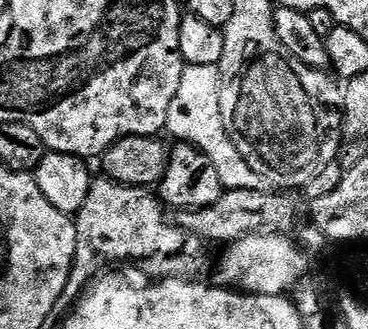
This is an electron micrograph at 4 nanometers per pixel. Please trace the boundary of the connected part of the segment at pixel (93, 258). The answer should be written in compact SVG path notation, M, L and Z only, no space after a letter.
M104 176L94 177L89 184L87 200L81 211L76 214L77 243L75 244L75 260L73 271L67 280L67 288L63 288L63 296L59 296L57 310L68 311L77 299L89 289L90 282L98 277L112 262L141 262L141 266L150 274L150 279L188 278L201 276L205 270L206 243L181 229L176 221L168 218L166 207L160 197L152 189L143 186L128 186Z

